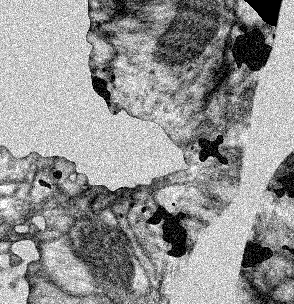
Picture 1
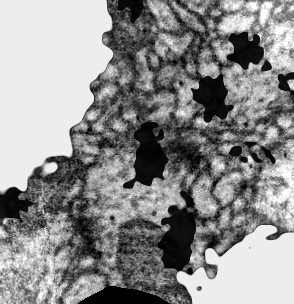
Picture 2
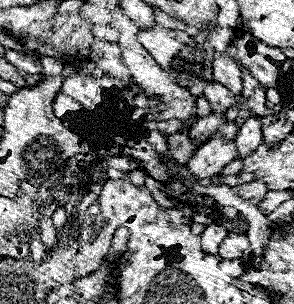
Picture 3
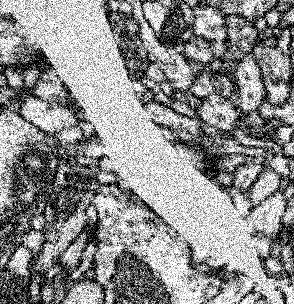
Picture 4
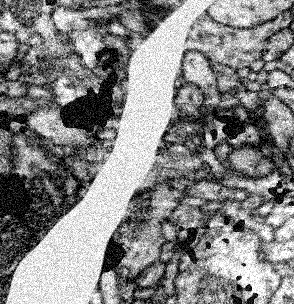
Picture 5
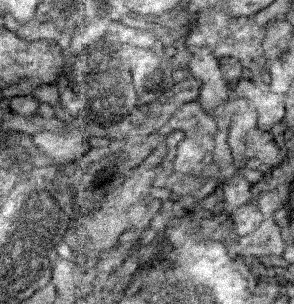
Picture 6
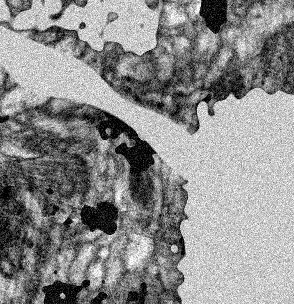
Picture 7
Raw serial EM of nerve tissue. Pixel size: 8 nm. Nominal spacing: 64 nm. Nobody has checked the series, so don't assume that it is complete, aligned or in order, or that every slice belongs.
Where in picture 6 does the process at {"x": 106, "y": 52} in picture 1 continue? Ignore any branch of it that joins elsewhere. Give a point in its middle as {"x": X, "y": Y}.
{"x": 237, "y": 191}

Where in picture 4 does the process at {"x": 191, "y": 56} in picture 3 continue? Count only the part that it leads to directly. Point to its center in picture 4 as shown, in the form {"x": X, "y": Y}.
{"x": 167, "y": 21}

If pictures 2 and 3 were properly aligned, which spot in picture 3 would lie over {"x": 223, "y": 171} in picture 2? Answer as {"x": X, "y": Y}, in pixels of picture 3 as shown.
{"x": 232, "y": 232}

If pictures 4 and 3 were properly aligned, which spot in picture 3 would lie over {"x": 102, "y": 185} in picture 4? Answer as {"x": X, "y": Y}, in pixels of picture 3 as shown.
{"x": 115, "y": 182}

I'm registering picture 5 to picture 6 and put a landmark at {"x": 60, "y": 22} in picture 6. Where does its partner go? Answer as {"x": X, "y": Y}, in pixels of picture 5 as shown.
{"x": 18, "y": 13}

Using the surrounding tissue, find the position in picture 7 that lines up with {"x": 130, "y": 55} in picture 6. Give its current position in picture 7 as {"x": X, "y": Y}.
{"x": 4, "y": 161}

